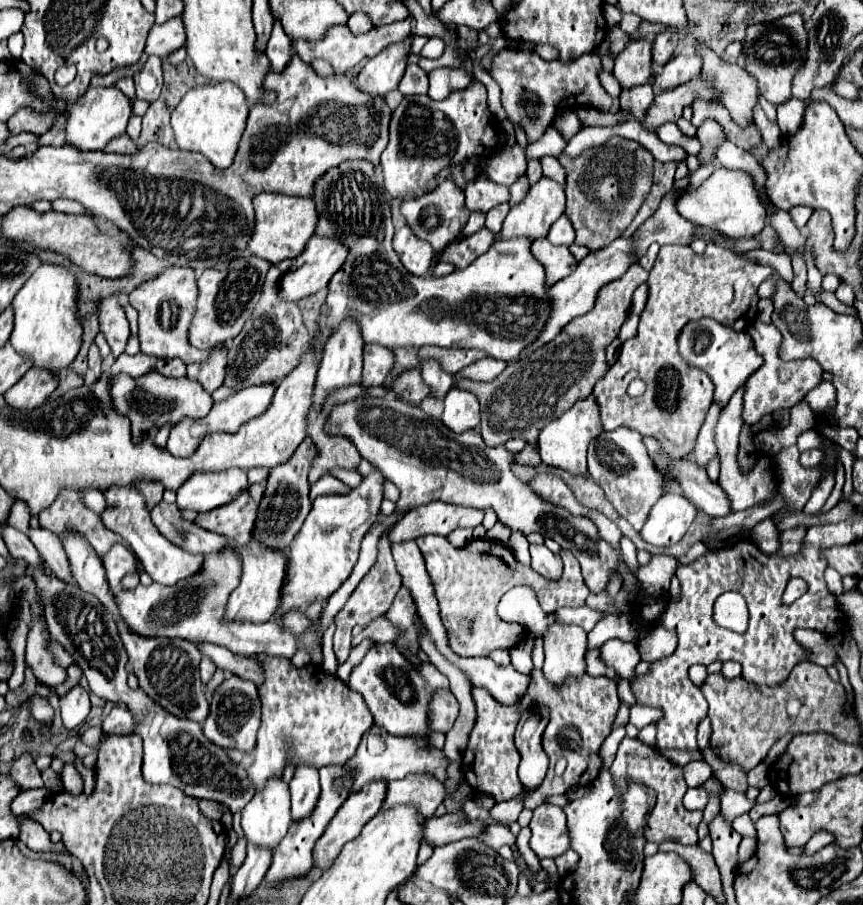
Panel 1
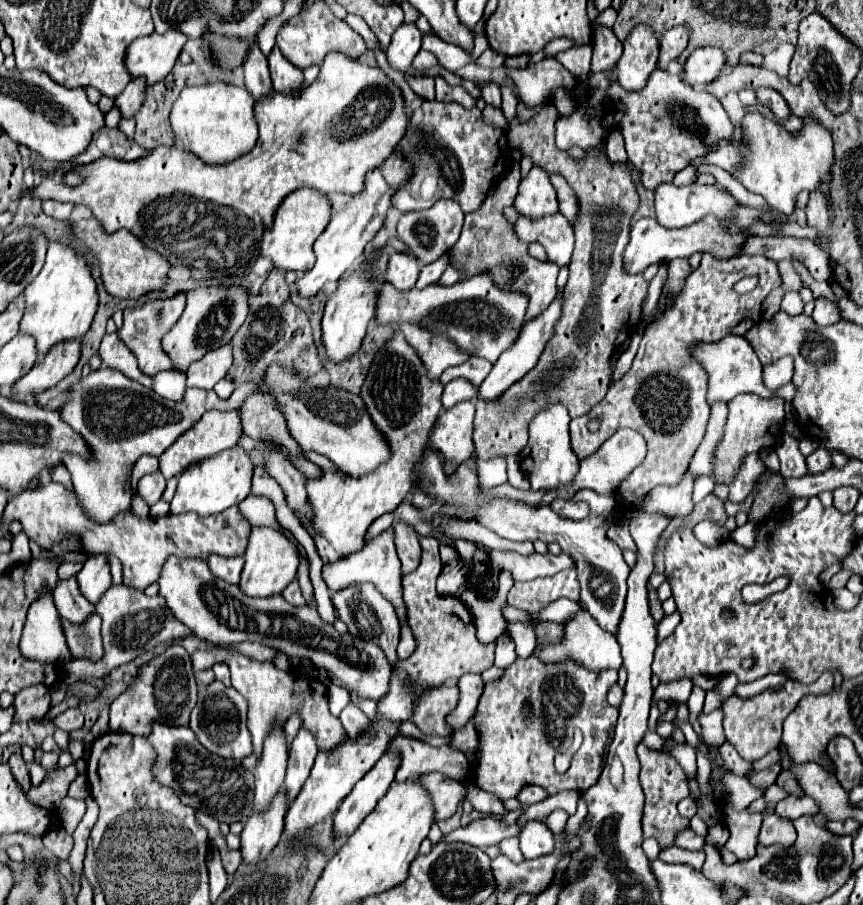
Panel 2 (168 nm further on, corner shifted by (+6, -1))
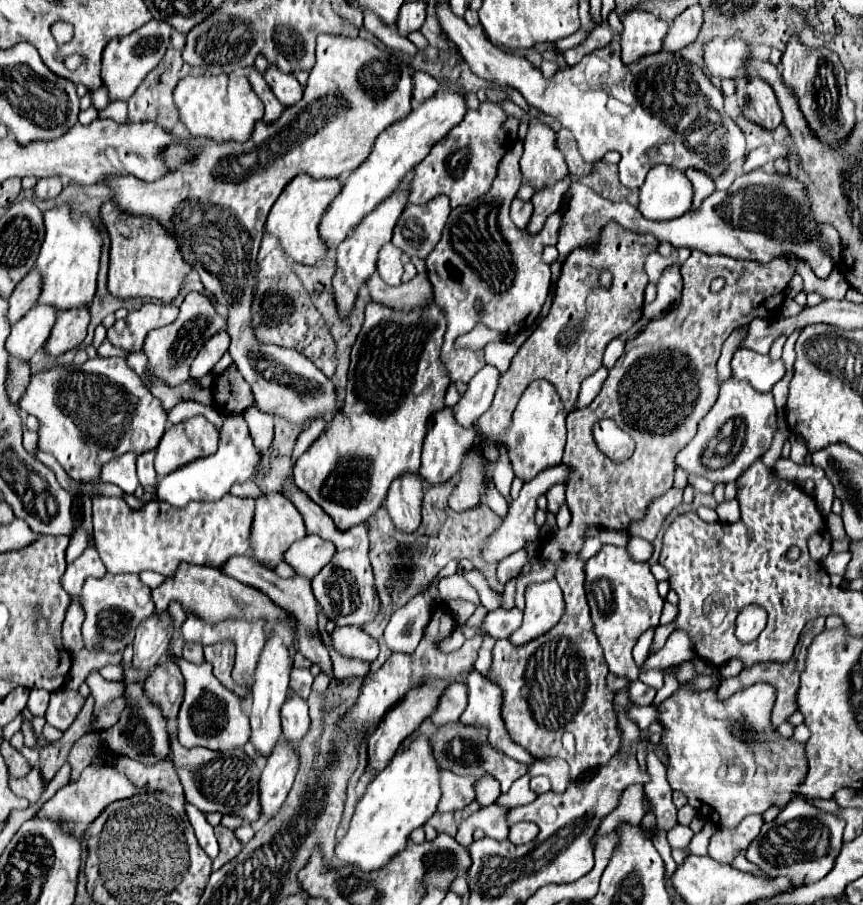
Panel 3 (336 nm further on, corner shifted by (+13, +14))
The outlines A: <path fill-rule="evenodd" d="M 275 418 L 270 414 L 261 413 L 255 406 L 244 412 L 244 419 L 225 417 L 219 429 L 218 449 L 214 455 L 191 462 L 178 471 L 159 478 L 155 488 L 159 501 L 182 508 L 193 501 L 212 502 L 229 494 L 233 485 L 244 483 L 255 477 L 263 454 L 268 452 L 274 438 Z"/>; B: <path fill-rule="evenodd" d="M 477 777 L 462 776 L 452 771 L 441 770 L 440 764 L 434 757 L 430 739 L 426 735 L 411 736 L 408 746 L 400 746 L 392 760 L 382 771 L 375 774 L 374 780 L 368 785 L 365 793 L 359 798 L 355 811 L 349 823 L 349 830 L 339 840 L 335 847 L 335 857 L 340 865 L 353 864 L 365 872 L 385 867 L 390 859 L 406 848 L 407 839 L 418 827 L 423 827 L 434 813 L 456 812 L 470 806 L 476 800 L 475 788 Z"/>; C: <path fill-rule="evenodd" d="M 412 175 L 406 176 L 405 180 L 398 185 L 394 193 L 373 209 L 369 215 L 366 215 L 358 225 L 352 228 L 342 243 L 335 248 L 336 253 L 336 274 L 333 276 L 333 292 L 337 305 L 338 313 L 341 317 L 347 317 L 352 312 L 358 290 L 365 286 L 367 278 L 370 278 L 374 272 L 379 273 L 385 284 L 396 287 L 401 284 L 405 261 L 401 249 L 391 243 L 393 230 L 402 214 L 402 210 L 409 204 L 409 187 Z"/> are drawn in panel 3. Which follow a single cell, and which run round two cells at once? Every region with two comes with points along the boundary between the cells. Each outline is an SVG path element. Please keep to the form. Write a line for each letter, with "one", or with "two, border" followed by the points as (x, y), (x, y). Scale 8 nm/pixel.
A: two, border (244, 418), (252, 441), (262, 454)
B: two, border (441, 770), (439, 772), (441, 795), (436, 807), (437, 809)
C: two, border (390, 242), (387, 242), (377, 254), (377, 271)

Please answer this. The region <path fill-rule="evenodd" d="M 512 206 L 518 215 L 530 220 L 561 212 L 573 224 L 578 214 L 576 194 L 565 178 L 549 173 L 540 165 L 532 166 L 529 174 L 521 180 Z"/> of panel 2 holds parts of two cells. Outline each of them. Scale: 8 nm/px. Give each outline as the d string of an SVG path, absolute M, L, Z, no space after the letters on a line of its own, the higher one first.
M540 165L532 166L529 174L521 180L512 206L518 215L530 220L559 212L558 196L550 181L550 173Z
M550 173L550 181L552 181L553 188L556 189L559 212L561 212L562 216L565 216L569 223L573 224L578 214L576 194L563 176Z

